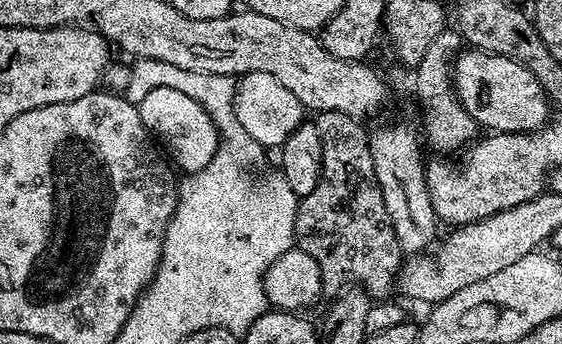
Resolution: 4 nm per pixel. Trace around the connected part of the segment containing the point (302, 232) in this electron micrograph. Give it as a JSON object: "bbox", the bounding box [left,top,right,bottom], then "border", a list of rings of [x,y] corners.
{"bbox":[294,111,392,263],"border":[[[323,111],[316,122],[322,142],[320,181],[316,181],[312,193],[301,196],[294,242],[316,262],[326,263],[326,247],[334,247],[334,239],[350,239],[354,247],[362,247],[362,239],[366,239],[370,231],[378,231],[378,227],[386,231],[386,227],[392,227],[392,221],[388,209],[384,209],[384,197],[376,181],[367,128],[362,128],[359,120],[340,111]]]}

